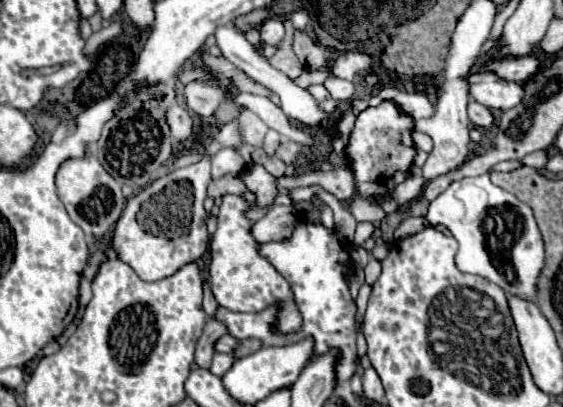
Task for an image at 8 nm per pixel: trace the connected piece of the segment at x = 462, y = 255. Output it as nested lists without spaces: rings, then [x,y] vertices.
[[[489,174],[475,176],[475,178],[463,178],[459,182],[453,182],[439,198],[435,198],[431,202],[429,212],[427,212],[427,220],[433,226],[435,224],[447,226],[451,230],[451,234],[457,238],[459,250],[455,256],[455,264],[461,272],[479,274],[479,276],[495,282],[509,296],[537,302],[537,280],[539,280],[541,268],[545,266],[545,248],[543,248],[541,230],[535,222],[533,210],[525,202],[521,202],[517,196],[513,196],[511,192],[495,186],[489,180]]]

